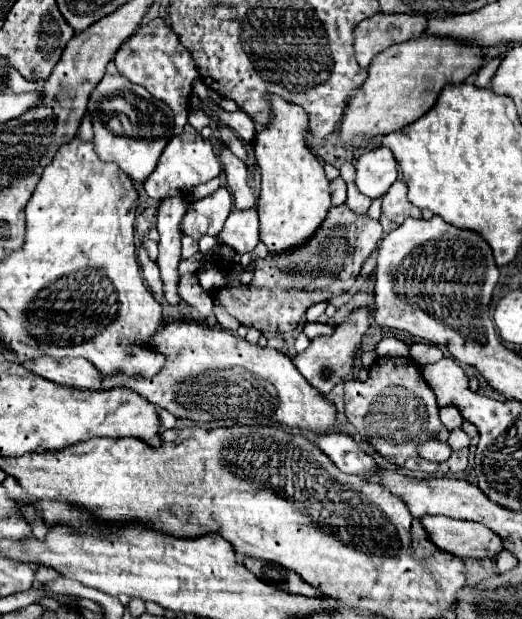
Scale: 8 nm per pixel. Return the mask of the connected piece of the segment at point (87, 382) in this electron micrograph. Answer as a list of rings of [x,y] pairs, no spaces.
[[[38,357],[36,361],[32,361],[30,371],[64,387],[90,391],[100,389],[100,373],[96,373],[96,367],[92,367],[92,363],[80,357]]]

